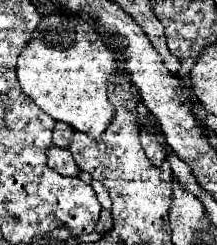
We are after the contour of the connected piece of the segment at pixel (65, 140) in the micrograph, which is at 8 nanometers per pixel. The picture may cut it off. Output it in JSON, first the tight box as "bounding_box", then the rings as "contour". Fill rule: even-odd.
{"bounding_box":[53,123,73,147],"contour":[[[57,123],[55,125],[55,131],[53,131],[53,145],[55,147],[67,147],[69,145],[69,139],[73,137],[73,129],[69,127],[69,125],[65,125],[65,123]]]}

